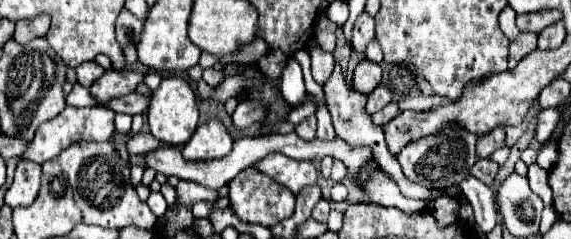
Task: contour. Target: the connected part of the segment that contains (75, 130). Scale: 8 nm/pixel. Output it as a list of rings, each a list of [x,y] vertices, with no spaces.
[[[67,106],[59,116],[55,116],[55,120],[49,120],[49,122],[39,126],[39,132],[35,132],[35,138],[31,142],[31,150],[27,150],[27,156],[23,156],[23,158],[29,158],[29,160],[33,160],[37,164],[43,164],[45,160],[51,160],[51,158],[59,156],[61,150],[69,148],[75,142],[81,142],[81,140],[85,140],[85,142],[89,142],[89,140],[103,142],[103,140],[109,140],[109,136],[113,136],[113,132],[115,132],[115,128],[113,128],[113,112],[111,112],[111,108],[97,108],[97,106],[73,108],[73,106]]]

